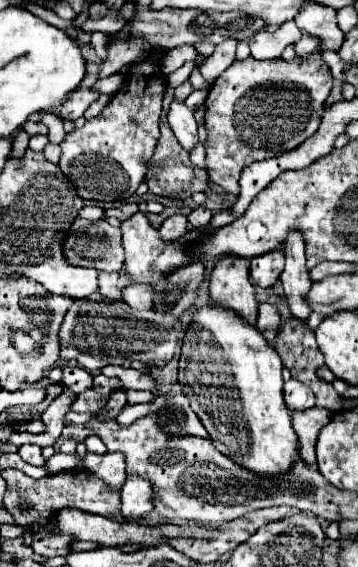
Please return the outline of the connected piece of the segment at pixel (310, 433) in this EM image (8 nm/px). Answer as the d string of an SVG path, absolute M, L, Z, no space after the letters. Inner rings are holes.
M313 406L309 410L293 414L293 428L299 438L301 460L307 462L309 466L317 464L317 458L315 458L317 434L319 434L321 426L325 426L329 422L329 418L331 418L331 410L319 408L319 406Z

